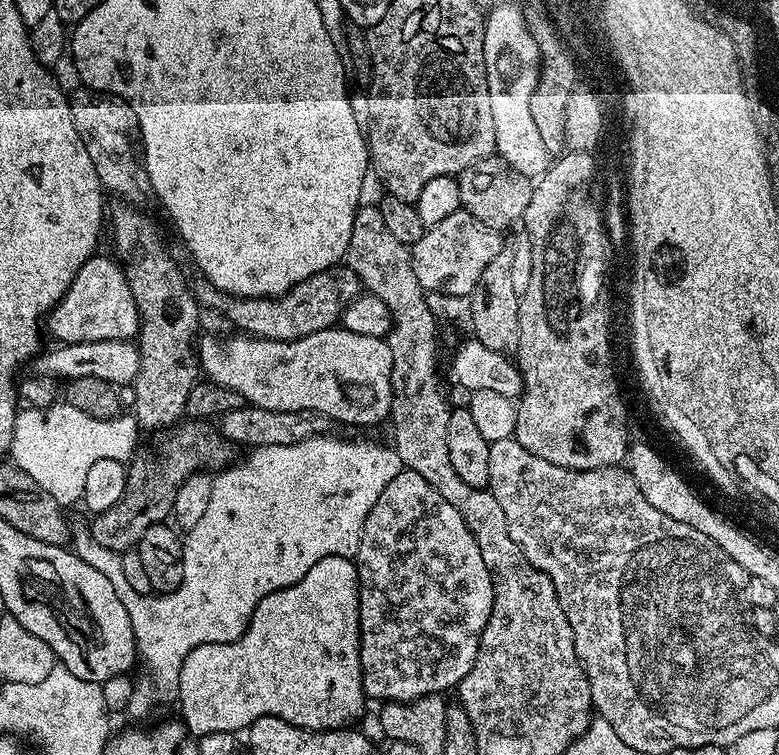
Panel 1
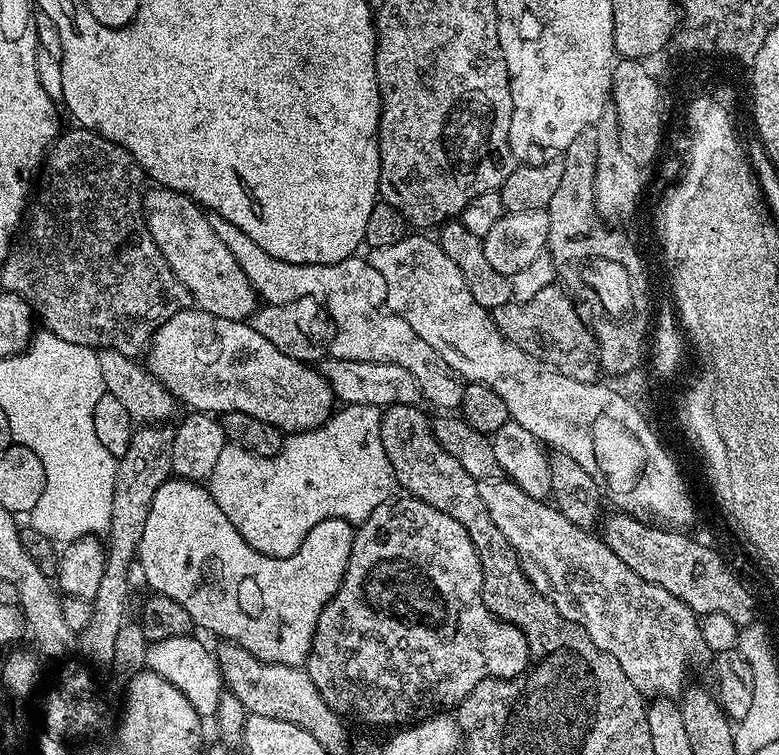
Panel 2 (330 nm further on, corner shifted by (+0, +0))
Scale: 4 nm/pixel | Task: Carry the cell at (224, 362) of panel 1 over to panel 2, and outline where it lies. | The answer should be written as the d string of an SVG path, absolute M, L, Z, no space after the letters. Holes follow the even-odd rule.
M195 306L184 308L178 314L174 314L174 318L162 322L162 326L153 334L152 342L146 349L146 367L158 382L162 382L162 386L166 386L166 390L170 390L170 394L175 396L183 407L185 404L185 409L209 414L223 414L226 412L254 414L254 418L262 418L262 422L270 422L270 426L280 429L285 434L309 432L318 426L322 426L332 416L334 405L337 403L330 382L319 367L302 360L290 358L290 354L282 354L282 350L278 350L278 346L274 346L274 342L266 342L266 338L262 338L262 334L258 334L258 330L254 330L251 323L243 320L231 320L230 318L218 318L214 314L203 312L202 309Z

